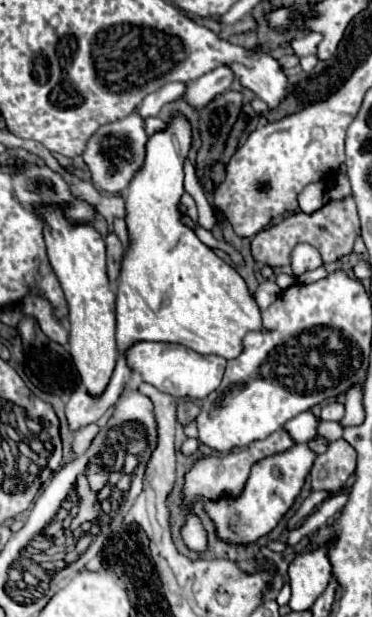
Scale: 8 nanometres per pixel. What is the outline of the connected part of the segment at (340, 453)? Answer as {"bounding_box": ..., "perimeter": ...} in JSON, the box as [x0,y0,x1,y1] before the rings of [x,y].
{"bounding_box":[310,438,356,494],"perimeter":[[[344,438],[334,440],[324,454],[318,454],[310,478],[312,478],[312,490],[326,490],[330,494],[336,494],[342,490],[346,480],[356,470],[356,450],[352,444],[348,444]]]}

